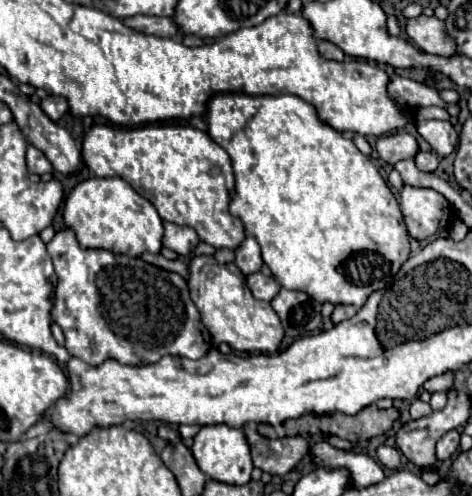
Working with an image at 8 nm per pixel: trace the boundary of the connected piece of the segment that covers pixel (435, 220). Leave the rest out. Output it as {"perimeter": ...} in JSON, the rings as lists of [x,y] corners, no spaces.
{"perimeter":[[[404,185],[400,193],[400,207],[410,237],[426,239],[438,229],[446,229],[454,213],[452,205],[434,189]]]}

